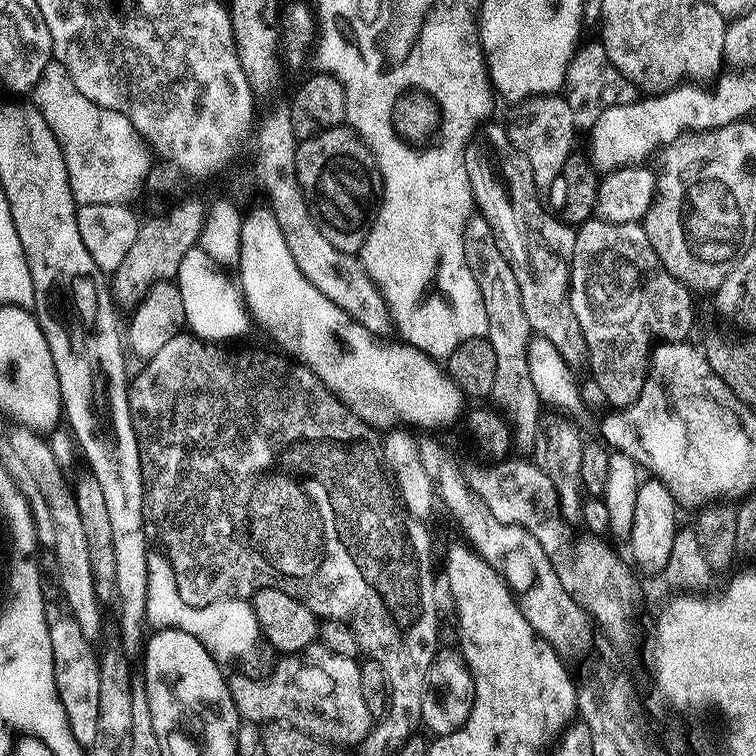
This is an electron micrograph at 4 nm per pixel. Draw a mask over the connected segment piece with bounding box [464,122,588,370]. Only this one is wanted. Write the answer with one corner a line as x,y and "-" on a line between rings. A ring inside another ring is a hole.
488,122
479,129
478,135
469,140
464,151
466,162
466,178
472,187
472,198
479,215
485,216
494,230
497,240
508,240
512,244
512,256
516,256
513,266
514,278
518,278
518,288
524,288
522,293
522,310
526,310
526,318
532,325
535,335
551,342
558,354
572,367
579,369
588,359
586,338
582,334
582,326
578,326
578,318
572,309
570,281
572,278
572,255
576,241
576,228
563,219
551,216
540,201
541,189
534,182
534,170
530,170
530,162
514,146
509,129
500,124

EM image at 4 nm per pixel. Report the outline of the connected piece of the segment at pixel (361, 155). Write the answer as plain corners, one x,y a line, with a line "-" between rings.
347,126
331,128
312,136
309,140
301,140
296,144
296,173
302,186
302,194
310,206
310,214
322,230
322,235
329,240
339,252
359,253
380,211
382,199
382,181
380,171
376,169
376,158
366,146
366,142
358,133

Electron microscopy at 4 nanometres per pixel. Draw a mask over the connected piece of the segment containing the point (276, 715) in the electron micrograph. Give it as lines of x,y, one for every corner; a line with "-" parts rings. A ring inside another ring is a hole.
321,642
299,654
281,655
270,683
248,676
231,676
230,699
235,715
252,724
267,726
280,721
337,746
359,745
374,727
373,714
362,702
360,664
334,653

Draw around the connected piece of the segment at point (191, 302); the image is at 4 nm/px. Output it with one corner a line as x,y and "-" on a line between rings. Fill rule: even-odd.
199,246
192,248
182,258
174,283
180,287
184,324
191,335
205,342
236,340
248,332
250,311
237,281
227,271
213,262

